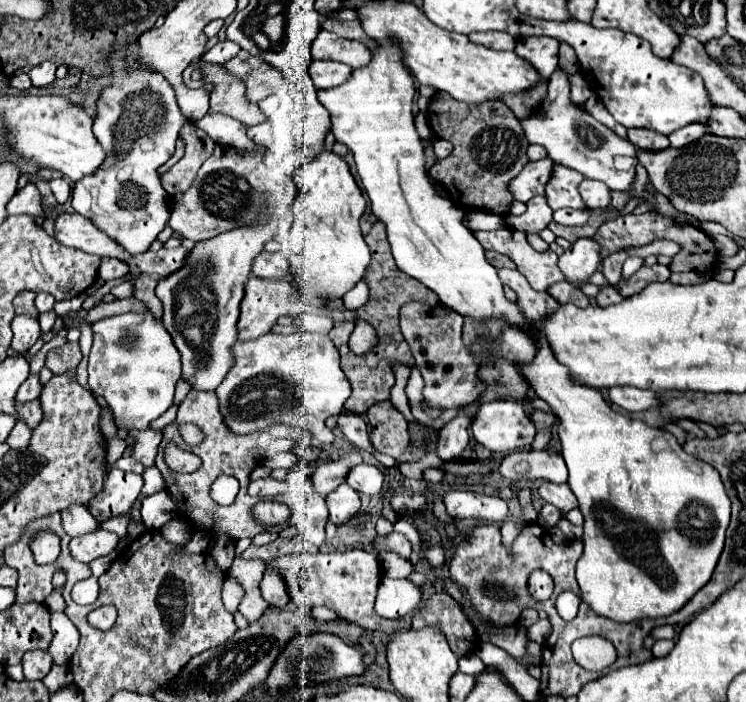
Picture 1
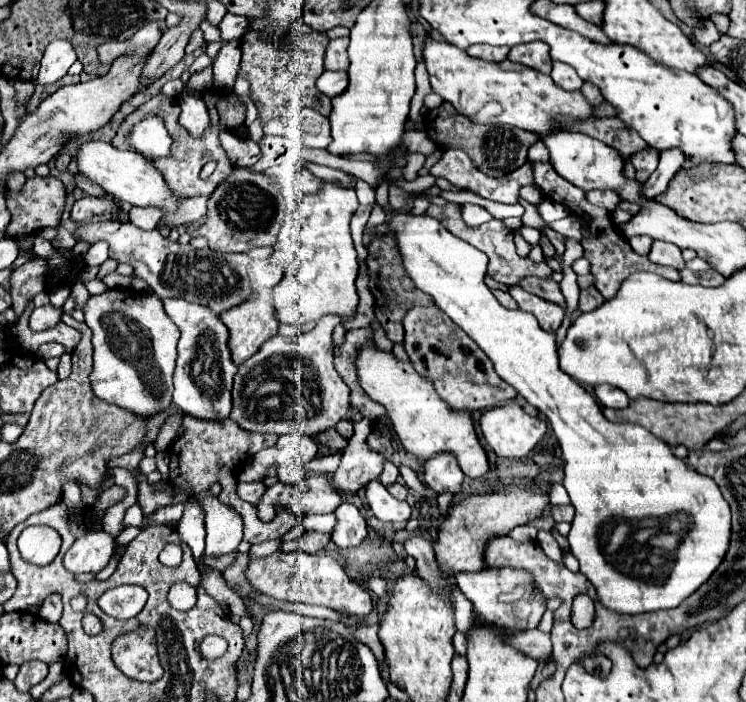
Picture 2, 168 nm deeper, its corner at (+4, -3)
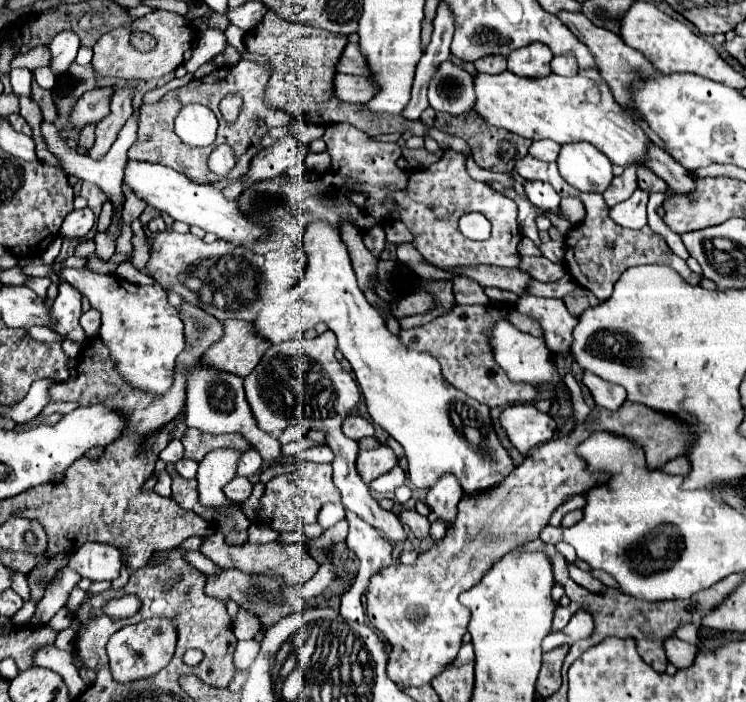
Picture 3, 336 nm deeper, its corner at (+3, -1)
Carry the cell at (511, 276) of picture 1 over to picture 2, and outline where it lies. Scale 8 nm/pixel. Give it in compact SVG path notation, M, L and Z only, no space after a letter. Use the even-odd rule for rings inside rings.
M510 286L508 292L518 302L520 310L536 316L538 324L544 330L558 330L560 328L560 324L564 320L564 308L562 306L558 306L554 302L548 302L548 300L542 300L542 298L536 298L534 294L528 294L520 286Z

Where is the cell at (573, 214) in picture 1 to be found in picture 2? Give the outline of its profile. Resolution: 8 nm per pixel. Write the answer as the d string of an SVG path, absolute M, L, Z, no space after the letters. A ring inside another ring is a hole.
M542 200L540 206L538 206L538 212L540 212L540 216L542 216L546 222L554 222L569 215L568 210L566 210L564 206L557 202L554 204L553 200Z

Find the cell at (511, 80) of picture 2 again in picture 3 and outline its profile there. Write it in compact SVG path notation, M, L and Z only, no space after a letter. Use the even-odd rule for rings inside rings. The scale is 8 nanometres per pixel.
M507 70L495 76L477 74L475 92L475 110L483 120L497 128L505 128L533 142L543 138L559 144L589 142L599 148L615 166L647 166L647 148L651 144L649 136L613 100L613 94L603 80L589 80L579 74L573 78L549 74L547 78L531 80L515 76Z

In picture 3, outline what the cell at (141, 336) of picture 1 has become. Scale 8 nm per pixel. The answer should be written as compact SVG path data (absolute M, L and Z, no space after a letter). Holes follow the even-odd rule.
M65 268L63 276L73 284L95 310L101 312L101 342L111 350L111 358L123 378L143 392L163 394L173 382L175 358L185 348L183 322L179 312L167 302L167 292L159 284L139 286L117 276L93 272L91 268Z

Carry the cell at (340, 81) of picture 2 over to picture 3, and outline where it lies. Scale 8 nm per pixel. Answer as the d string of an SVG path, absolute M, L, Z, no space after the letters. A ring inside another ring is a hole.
M337 74L335 76L335 94L343 102L351 104L365 104L377 94L377 84L373 80L363 76L349 76L349 74Z

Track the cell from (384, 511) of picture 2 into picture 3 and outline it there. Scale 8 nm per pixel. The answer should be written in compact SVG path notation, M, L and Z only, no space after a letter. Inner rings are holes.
M403 510L403 512L399 514L399 518L409 526L409 530L413 532L413 536L415 536L415 538L423 540L423 538L427 538L427 536L429 536L431 522L429 522L425 516L417 514L415 510Z

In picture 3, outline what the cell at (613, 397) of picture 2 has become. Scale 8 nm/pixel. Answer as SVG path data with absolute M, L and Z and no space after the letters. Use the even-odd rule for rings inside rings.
M585 372L581 382L589 388L595 404L601 406L601 408L617 410L625 402L625 390L621 386L611 384L611 382L605 382L599 376L595 376L593 372Z

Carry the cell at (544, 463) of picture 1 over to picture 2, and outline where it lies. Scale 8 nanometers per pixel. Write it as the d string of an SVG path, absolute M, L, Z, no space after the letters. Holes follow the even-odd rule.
M550 484L548 496L550 496L550 504L568 504L570 502L570 498L566 494L566 488L562 484Z

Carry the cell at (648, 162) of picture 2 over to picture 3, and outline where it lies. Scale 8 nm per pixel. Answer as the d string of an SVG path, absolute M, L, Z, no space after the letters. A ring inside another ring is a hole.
M637 168L639 188L645 192L667 192L667 184L647 168Z

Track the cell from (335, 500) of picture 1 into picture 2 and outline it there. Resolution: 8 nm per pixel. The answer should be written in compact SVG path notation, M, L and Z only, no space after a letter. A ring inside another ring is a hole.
M342 502L336 510L336 526L332 530L332 542L336 546L358 546L366 538L366 518L360 514L360 510L350 504Z

